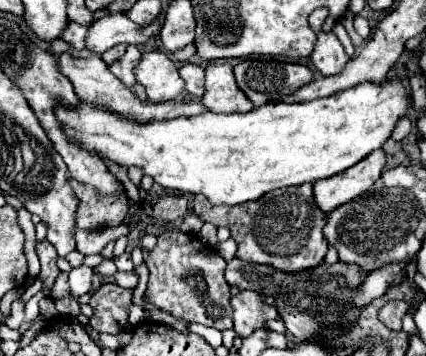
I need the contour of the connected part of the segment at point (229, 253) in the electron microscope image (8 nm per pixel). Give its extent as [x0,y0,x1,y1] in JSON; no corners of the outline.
[216,238,236,262]

